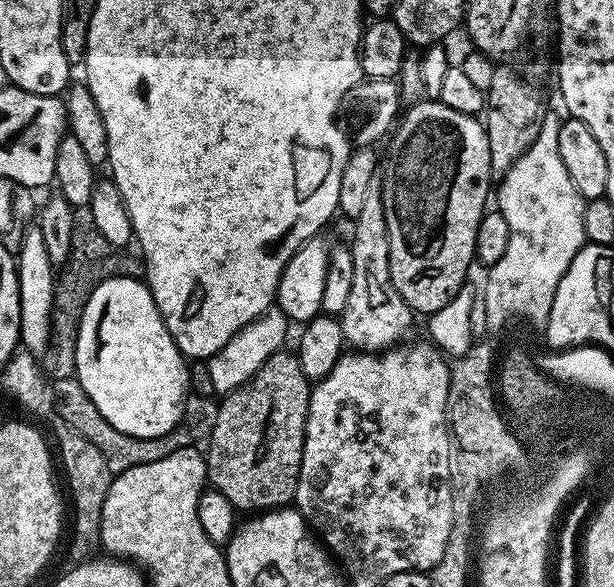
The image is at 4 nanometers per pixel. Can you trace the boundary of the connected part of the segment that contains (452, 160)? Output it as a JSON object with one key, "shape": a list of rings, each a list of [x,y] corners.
{"shape":[[[421,100],[411,103],[403,111],[402,117],[397,121],[390,137],[387,139],[388,155],[382,158],[382,173],[380,183],[382,184],[382,208],[386,208],[386,228],[390,236],[390,280],[394,280],[394,288],[406,300],[406,304],[413,312],[422,312],[421,315],[427,316],[438,312],[438,308],[446,308],[450,300],[462,289],[468,279],[468,269],[474,266],[476,257],[476,237],[478,236],[478,224],[482,220],[484,211],[489,205],[488,185],[494,182],[492,165],[490,164],[490,144],[484,131],[483,121],[479,117],[454,112],[454,108],[446,108],[438,100]]]}

